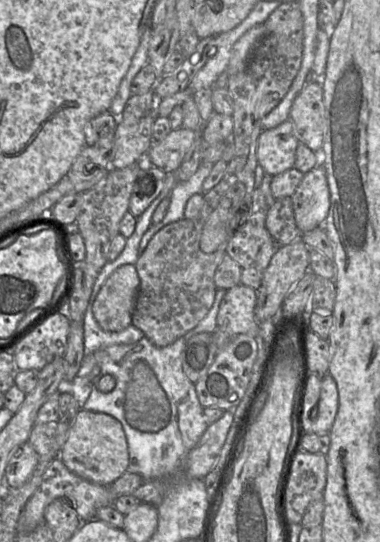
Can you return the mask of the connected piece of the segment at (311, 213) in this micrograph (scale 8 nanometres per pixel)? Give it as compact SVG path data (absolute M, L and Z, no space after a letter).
M318 165L305 173L291 198L298 229L306 233L320 227L330 208L330 192L324 168Z

